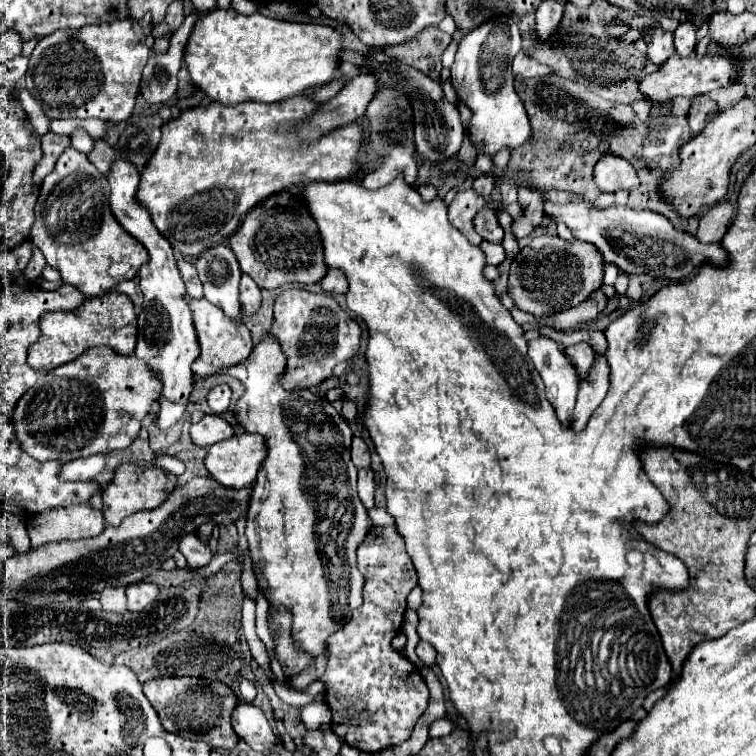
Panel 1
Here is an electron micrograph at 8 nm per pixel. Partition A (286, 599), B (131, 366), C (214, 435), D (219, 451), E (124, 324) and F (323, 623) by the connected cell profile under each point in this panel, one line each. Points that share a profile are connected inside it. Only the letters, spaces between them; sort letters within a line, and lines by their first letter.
A F
B
C
D
E

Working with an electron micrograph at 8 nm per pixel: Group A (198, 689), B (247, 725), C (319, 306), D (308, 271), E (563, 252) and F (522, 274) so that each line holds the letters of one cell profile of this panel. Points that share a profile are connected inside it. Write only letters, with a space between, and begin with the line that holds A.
A
B
C
D
E F

